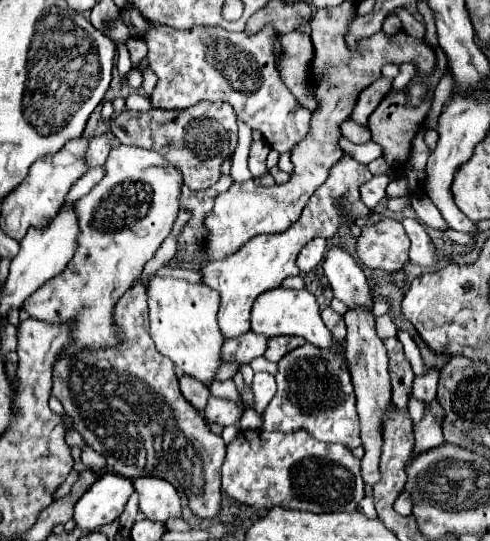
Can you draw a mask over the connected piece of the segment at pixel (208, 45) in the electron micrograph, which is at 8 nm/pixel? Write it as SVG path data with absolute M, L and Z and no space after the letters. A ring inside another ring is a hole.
M145 19L149 23L149 29L145 31L145 37L141 37L149 47L149 69L159 77L155 91L151 93L151 103L161 109L185 109L195 105L197 101L227 101L239 119L243 119L251 129L259 129L269 143L271 149L285 153L291 151L291 147L305 137L309 131L309 109L301 107L297 99L289 93L285 87L277 63L275 63L275 37L277 31L273 25L265 25L261 31L247 35L245 31L225 31L223 27L189 27L189 29L175 29L165 27L159 23L151 23L151 19Z

